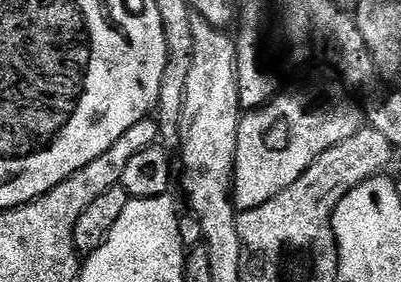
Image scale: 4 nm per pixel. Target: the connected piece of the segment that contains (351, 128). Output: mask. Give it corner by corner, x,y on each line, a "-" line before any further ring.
337,81
334,82
322,82
295,94
279,93
265,106
247,113
239,121
232,195
239,211
268,204
272,196
296,184
296,180
300,180
302,173
325,150
339,146
363,125
364,118
359,107
355,103
354,107
346,99
347,91

